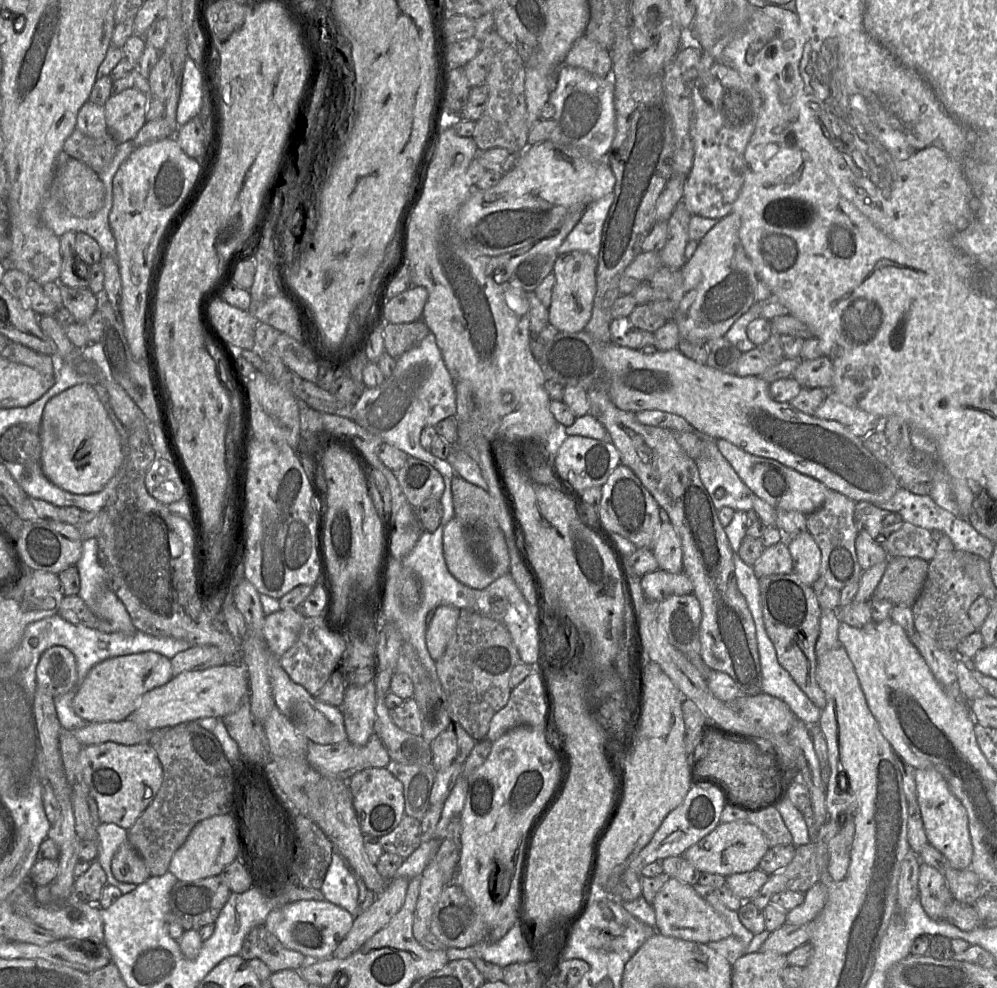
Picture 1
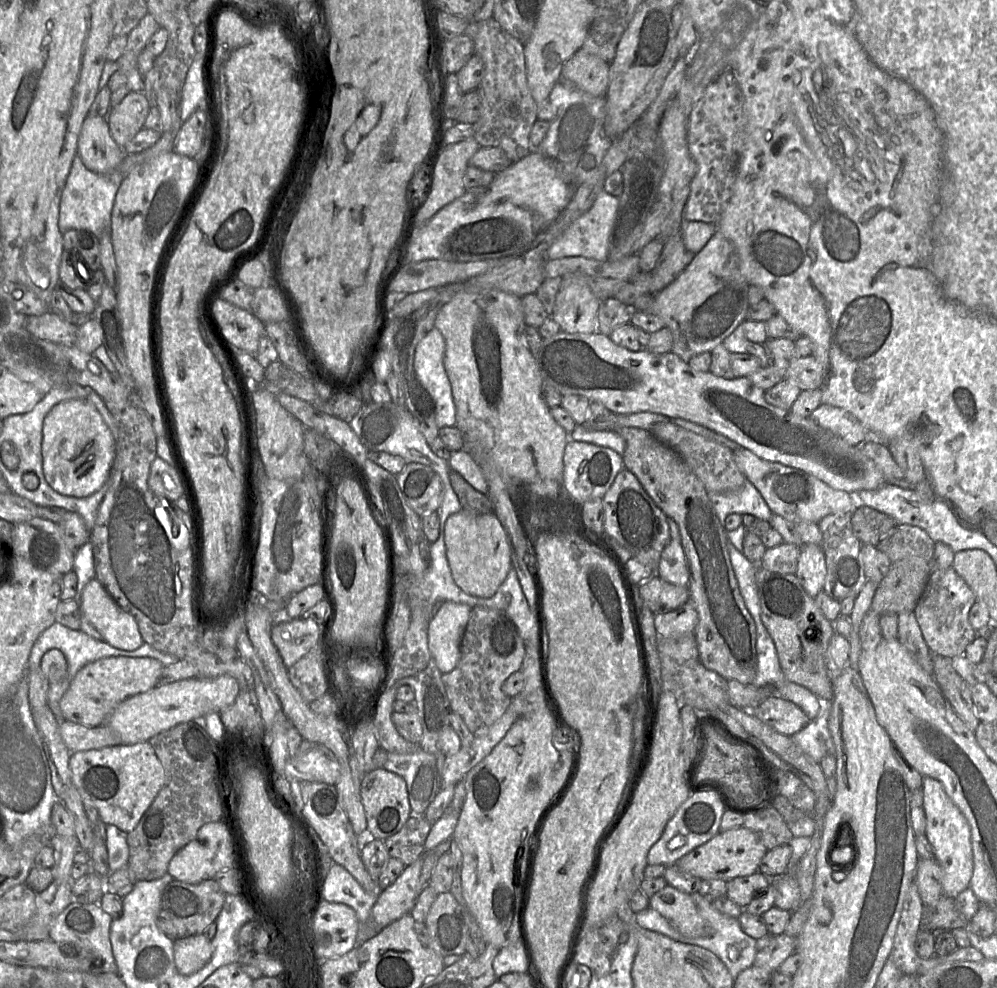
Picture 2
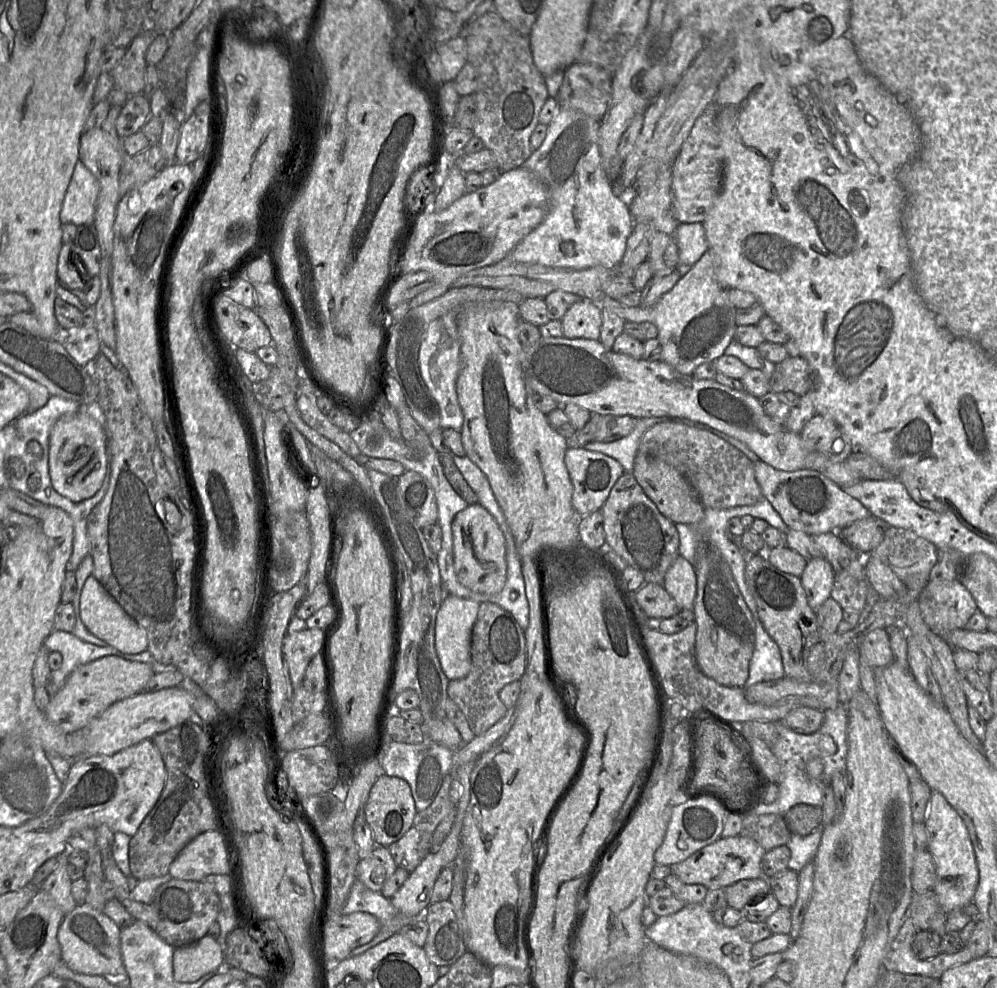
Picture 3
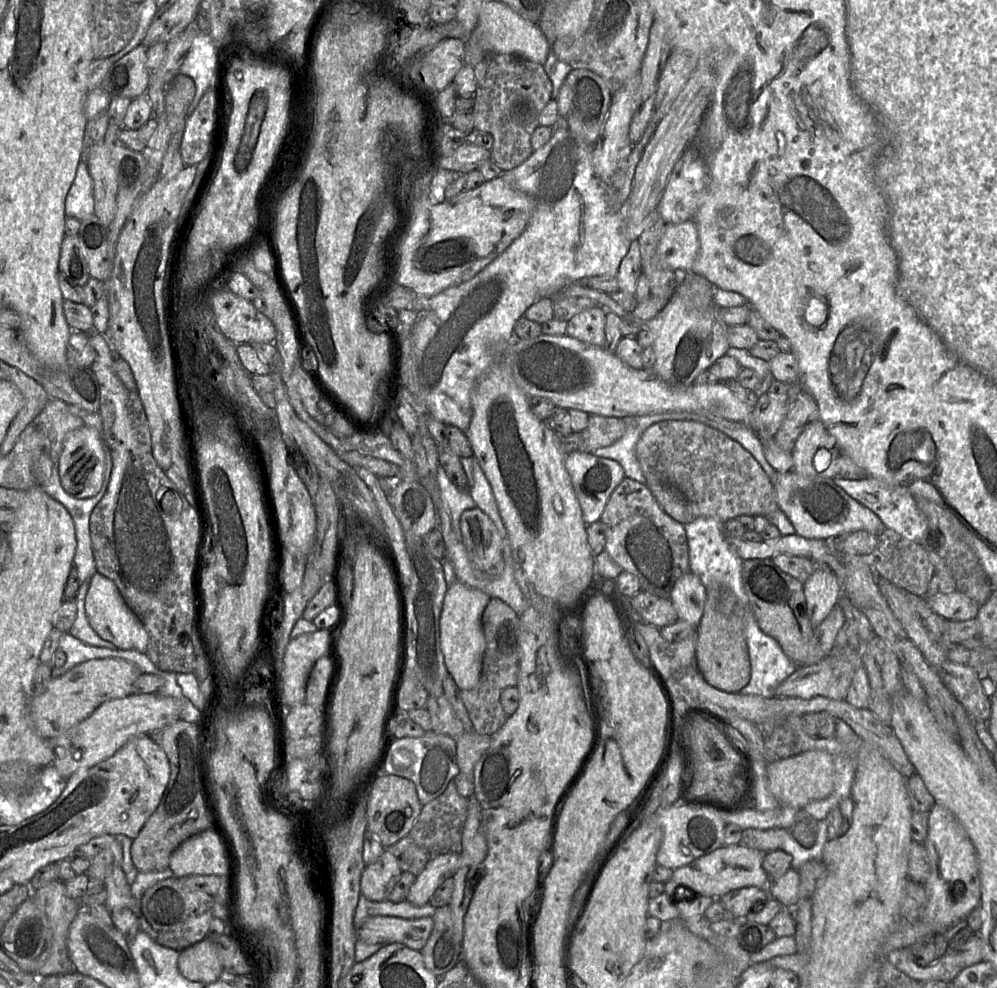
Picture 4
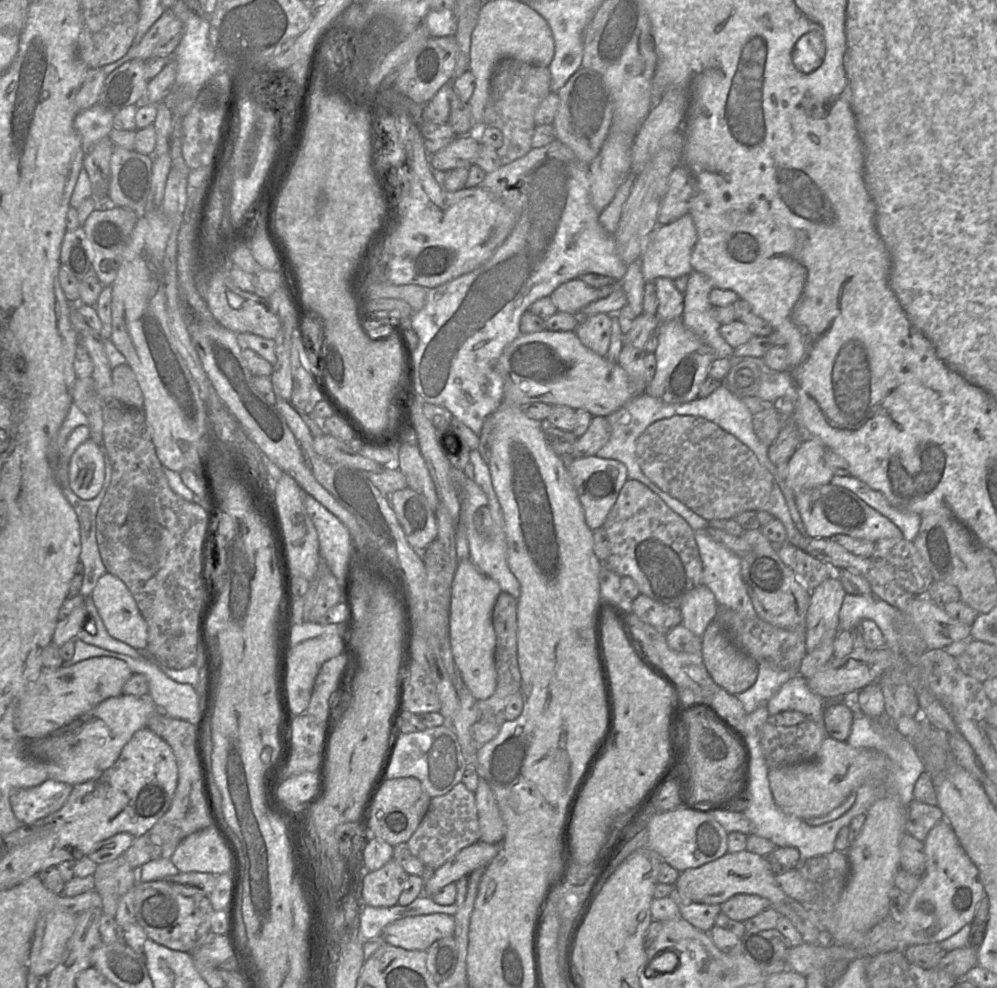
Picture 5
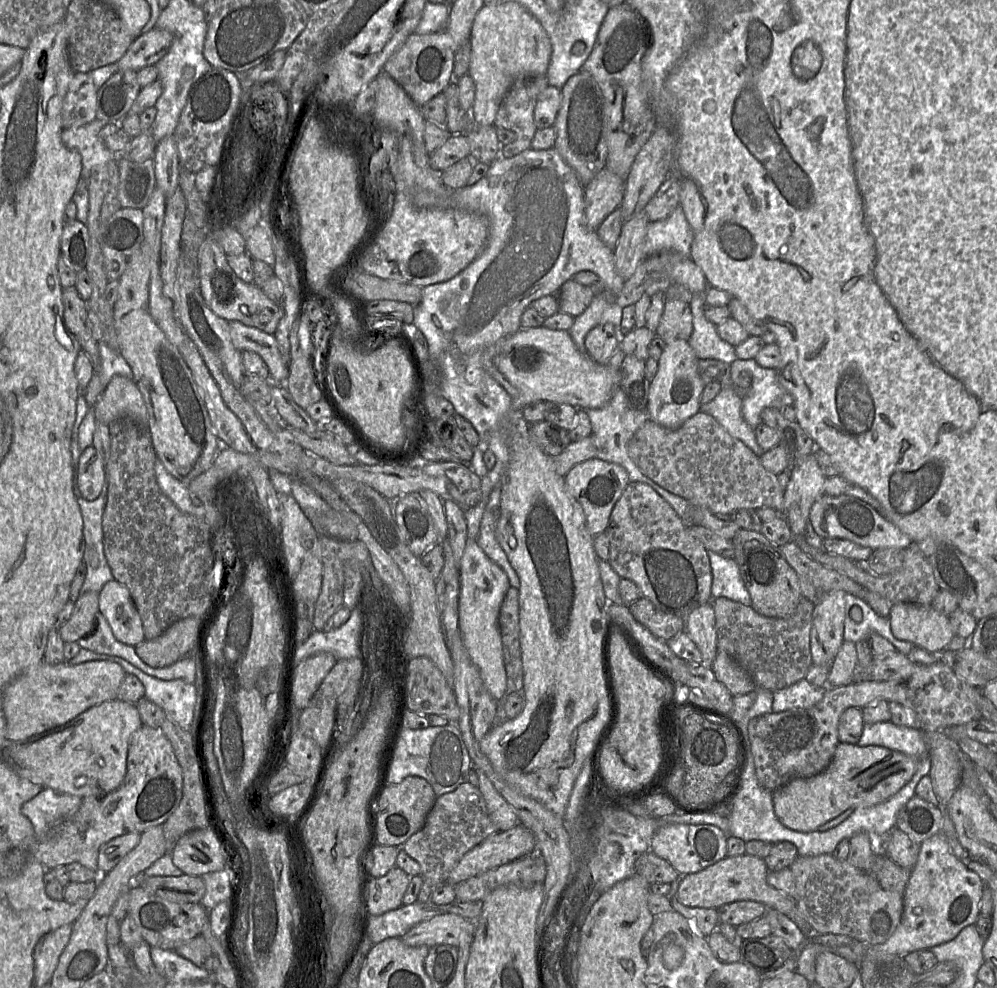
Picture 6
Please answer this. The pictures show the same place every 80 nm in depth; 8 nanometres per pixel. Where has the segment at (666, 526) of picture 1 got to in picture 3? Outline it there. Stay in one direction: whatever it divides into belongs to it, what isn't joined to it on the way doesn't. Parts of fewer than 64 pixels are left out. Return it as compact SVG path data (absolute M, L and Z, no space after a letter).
M679 555L667 570L663 586L682 609L693 610L697 579L693 565Z

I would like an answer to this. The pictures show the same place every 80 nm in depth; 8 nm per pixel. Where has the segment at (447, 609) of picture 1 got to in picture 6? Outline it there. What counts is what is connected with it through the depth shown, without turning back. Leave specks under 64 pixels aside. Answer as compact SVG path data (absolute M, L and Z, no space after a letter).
M476 540L467 541L459 572L458 626L461 638L470 658L479 668L489 693L498 700L504 697L507 687L499 613L504 597L511 587L509 579L504 570L485 554Z

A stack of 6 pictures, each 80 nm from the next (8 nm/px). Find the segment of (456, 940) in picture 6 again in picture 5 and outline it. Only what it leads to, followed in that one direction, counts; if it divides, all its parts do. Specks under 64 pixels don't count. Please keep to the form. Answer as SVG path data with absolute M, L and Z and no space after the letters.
M435 913L406 917L384 927L384 943L406 950L426 951L435 941L454 936L455 921L451 915Z

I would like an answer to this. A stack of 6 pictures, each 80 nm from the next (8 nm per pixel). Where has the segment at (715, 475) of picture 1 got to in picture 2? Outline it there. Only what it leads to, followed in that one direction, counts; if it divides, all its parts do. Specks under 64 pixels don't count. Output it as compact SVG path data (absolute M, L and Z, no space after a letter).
M748 480L735 490L726 493L708 493L712 506L721 524L731 513L751 514L759 520L768 521L772 511L762 495Z

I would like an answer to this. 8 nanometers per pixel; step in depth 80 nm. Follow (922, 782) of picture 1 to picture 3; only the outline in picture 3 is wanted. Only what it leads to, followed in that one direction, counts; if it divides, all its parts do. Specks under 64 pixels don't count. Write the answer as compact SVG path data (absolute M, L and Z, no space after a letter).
M932 791L924 823L927 831L927 850L933 858L936 870L933 892L940 906L948 914L954 909L974 904L973 897L979 871L974 848L963 819L942 794Z

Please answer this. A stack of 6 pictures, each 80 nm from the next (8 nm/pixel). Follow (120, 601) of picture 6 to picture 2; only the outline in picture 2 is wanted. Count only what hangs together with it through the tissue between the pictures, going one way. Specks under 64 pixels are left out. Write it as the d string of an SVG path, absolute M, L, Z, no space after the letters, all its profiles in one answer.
M98 579L84 588L81 612L103 636L103 640L121 650L138 649L145 641L135 618L110 595Z

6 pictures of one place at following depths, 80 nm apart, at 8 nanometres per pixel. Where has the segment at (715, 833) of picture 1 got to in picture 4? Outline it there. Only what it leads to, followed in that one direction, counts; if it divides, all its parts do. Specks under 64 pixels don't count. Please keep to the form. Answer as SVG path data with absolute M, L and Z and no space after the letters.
M740 843L721 846L713 852L699 857L691 863L673 870L672 881L678 887L687 887L694 894L719 899L729 891L757 887L768 894L768 875L762 868L762 860L766 853L747 848Z

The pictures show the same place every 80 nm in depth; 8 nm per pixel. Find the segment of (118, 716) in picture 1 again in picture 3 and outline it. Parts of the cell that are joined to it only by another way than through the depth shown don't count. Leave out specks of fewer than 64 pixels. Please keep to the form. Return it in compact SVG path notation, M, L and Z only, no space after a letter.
M116 655L93 660L78 666L70 674L59 692L50 698L45 715L62 731L73 733L85 727L115 702L144 691L154 674L149 664Z

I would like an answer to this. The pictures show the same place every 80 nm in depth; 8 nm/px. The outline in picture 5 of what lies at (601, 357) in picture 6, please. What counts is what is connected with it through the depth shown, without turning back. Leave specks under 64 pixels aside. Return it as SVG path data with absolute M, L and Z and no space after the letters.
M606 313L586 316L575 331L580 342L596 354L606 357L611 340L611 318Z

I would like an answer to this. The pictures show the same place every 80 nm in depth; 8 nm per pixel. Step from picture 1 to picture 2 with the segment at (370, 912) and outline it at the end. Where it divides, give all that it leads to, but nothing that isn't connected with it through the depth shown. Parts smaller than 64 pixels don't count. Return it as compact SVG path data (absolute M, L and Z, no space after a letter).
M420 857L406 866L392 885L380 892L370 913L370 920L376 925L377 931L411 913L418 898L417 884L422 866L423 859Z

